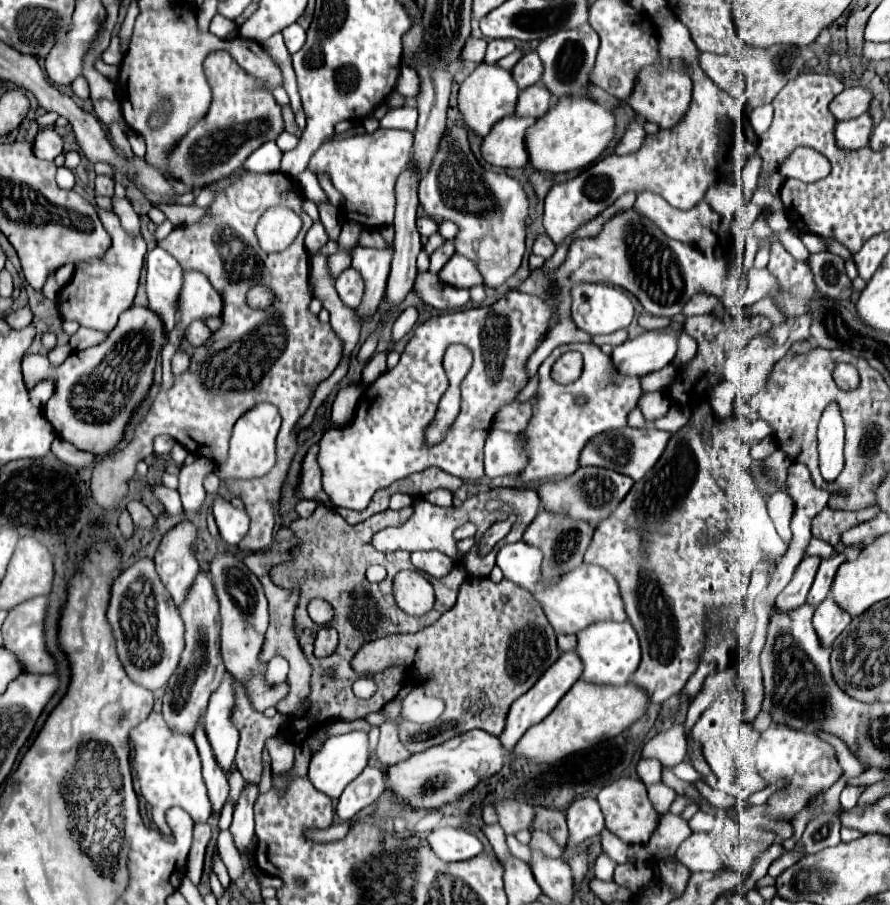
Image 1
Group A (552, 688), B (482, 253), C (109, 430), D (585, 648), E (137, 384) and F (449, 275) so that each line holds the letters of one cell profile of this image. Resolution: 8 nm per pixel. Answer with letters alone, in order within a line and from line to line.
A
B
C E
D
F

